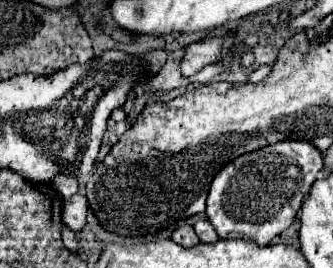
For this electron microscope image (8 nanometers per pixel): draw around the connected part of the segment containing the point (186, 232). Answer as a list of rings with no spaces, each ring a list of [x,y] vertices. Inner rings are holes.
[[[181,225],[181,227],[177,227],[177,229],[173,231],[171,239],[173,239],[175,243],[183,245],[183,247],[193,247],[193,245],[199,243],[199,237],[195,235],[195,231],[193,231],[191,225]]]

